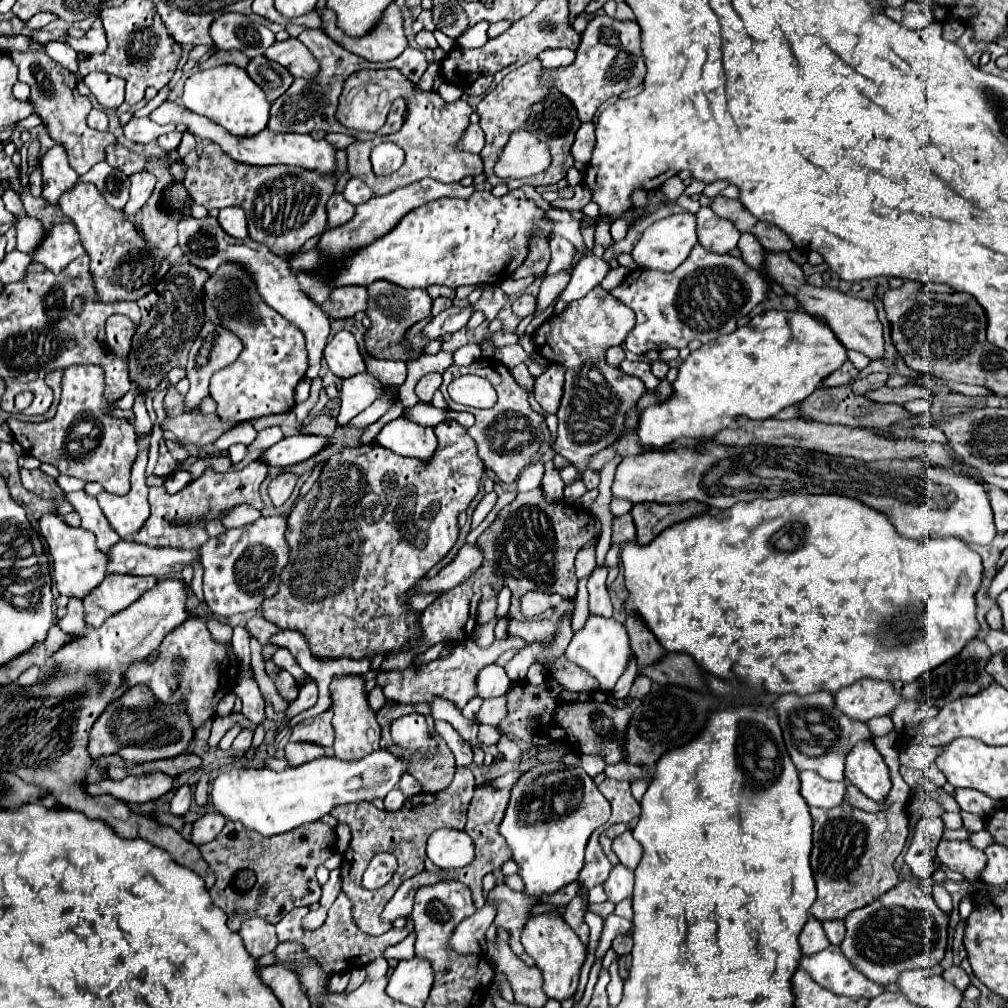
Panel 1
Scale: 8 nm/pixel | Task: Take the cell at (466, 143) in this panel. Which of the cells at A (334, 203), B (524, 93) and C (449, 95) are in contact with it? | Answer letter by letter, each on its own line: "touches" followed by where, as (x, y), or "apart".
A: apart
B: touches (484, 138)
C: apart

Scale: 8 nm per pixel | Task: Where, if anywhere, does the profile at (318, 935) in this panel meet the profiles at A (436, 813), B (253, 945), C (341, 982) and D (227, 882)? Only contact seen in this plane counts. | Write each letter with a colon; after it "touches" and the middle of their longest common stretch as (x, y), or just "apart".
A: touches (355, 922)
B: touches (277, 933)
C: touches (339, 972)
D: touches (290, 911)

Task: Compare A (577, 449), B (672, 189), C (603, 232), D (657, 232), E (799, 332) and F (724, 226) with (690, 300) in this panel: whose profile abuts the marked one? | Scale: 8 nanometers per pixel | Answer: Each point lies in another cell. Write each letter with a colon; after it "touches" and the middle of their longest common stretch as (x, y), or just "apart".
A: touches (630, 308)
B: apart
C: apart
D: touches (675, 268)
E: touches (720, 335)
F: touches (712, 251)

